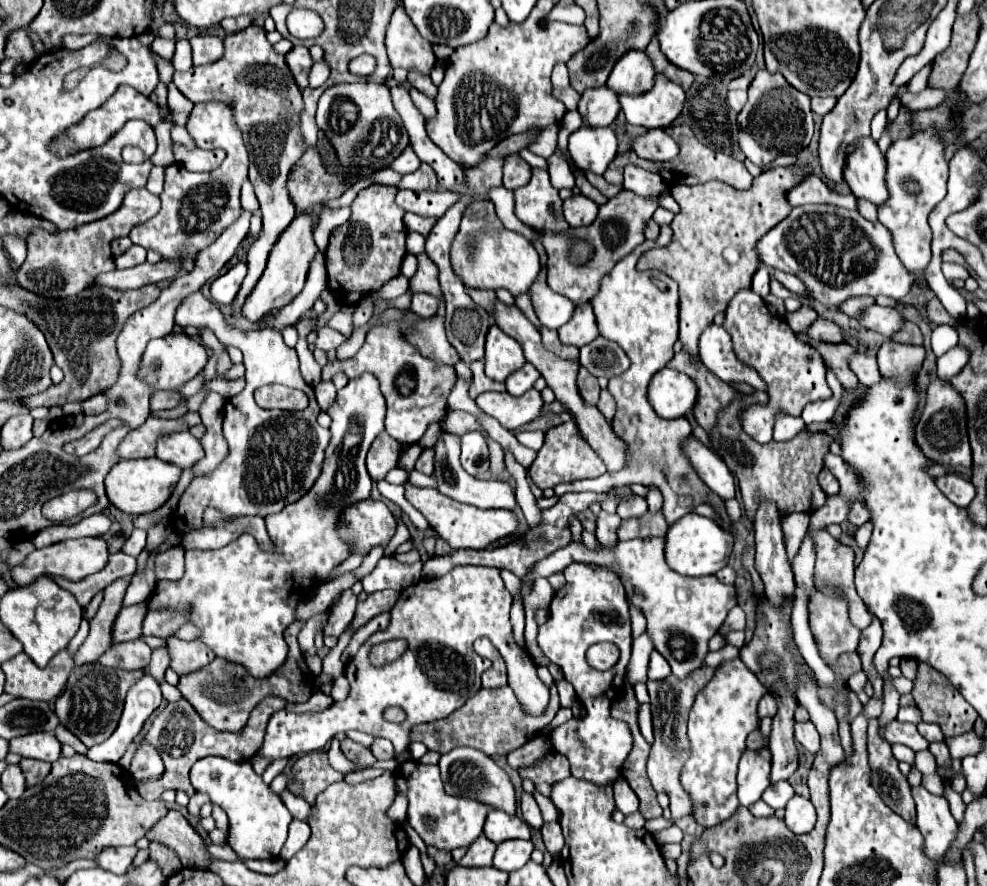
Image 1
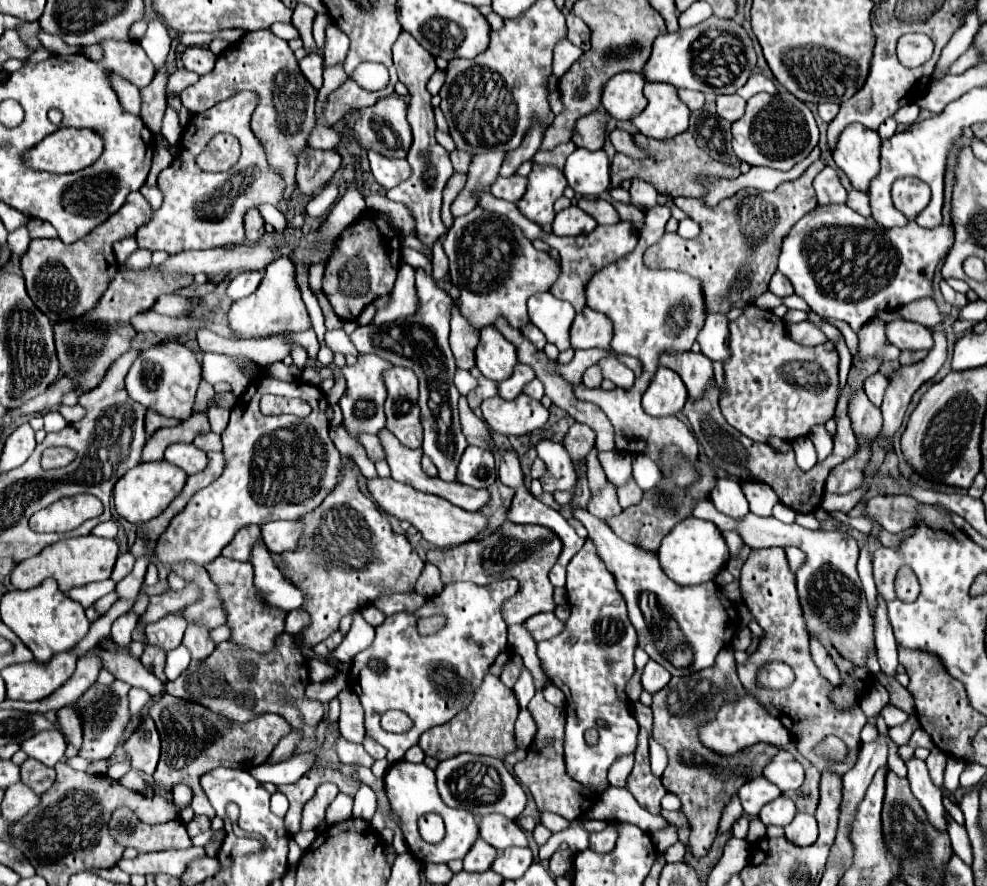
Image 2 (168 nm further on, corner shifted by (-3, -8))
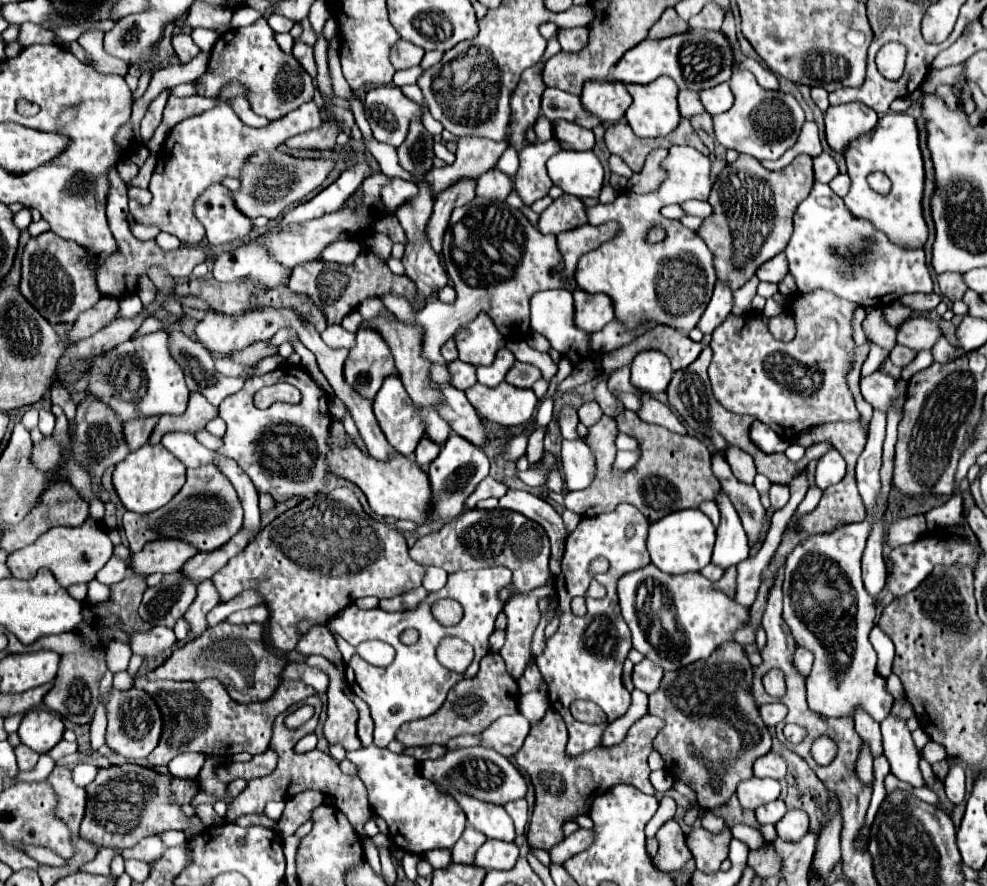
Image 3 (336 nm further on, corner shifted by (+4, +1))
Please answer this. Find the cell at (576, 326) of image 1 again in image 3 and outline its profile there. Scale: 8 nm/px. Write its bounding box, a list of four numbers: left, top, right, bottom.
[574,289,614,333]

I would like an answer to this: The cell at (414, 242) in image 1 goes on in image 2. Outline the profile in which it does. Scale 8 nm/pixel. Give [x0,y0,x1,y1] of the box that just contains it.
[403,248,429,268]

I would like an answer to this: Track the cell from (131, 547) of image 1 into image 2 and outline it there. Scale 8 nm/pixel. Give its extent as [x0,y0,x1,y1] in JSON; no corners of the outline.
[111,552,135,582]

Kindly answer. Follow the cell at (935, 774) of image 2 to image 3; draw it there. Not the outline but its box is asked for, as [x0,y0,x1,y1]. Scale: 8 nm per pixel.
[924,741,946,763]

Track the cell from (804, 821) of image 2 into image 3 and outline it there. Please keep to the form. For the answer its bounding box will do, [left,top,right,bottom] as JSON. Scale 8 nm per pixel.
[776,811,808,841]

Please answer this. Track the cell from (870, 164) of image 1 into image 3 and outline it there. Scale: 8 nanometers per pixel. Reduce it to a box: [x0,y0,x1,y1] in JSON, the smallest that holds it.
[824,103,878,153]

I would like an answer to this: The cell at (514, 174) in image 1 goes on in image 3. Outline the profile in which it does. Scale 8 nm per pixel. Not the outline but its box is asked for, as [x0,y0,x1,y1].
[476,169,512,199]

